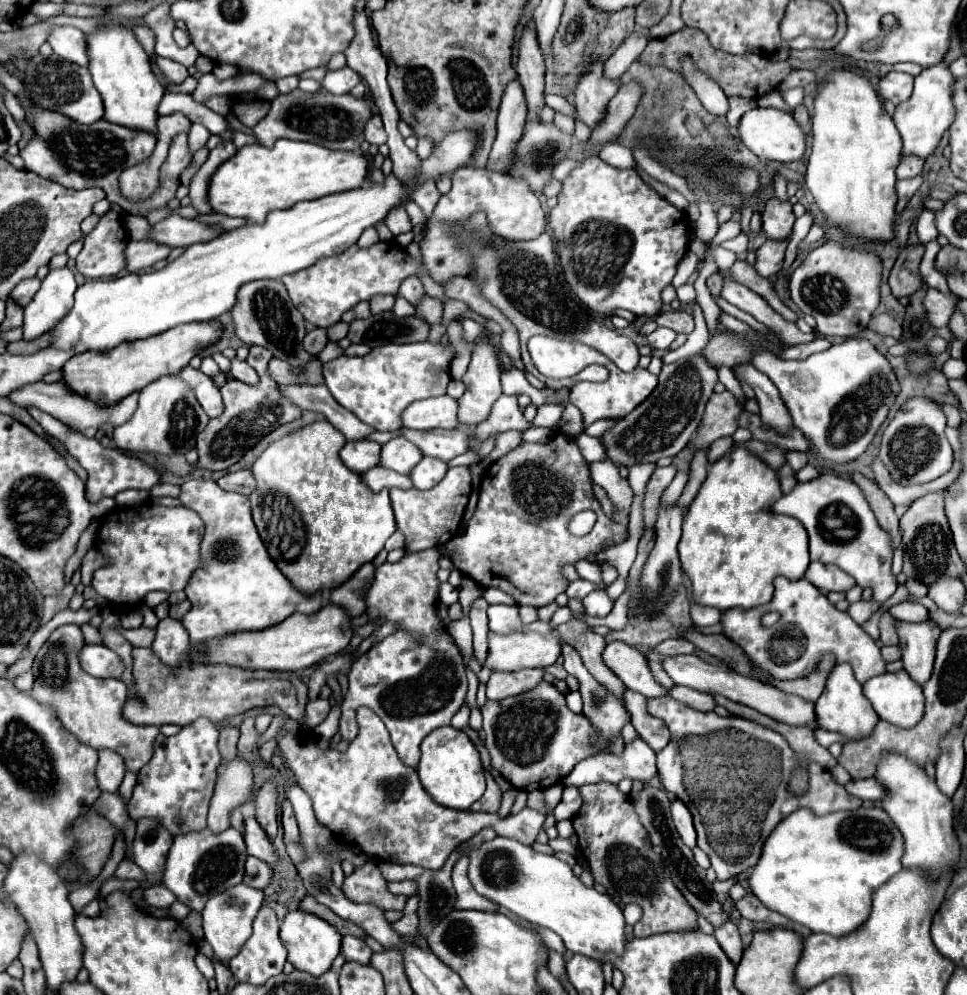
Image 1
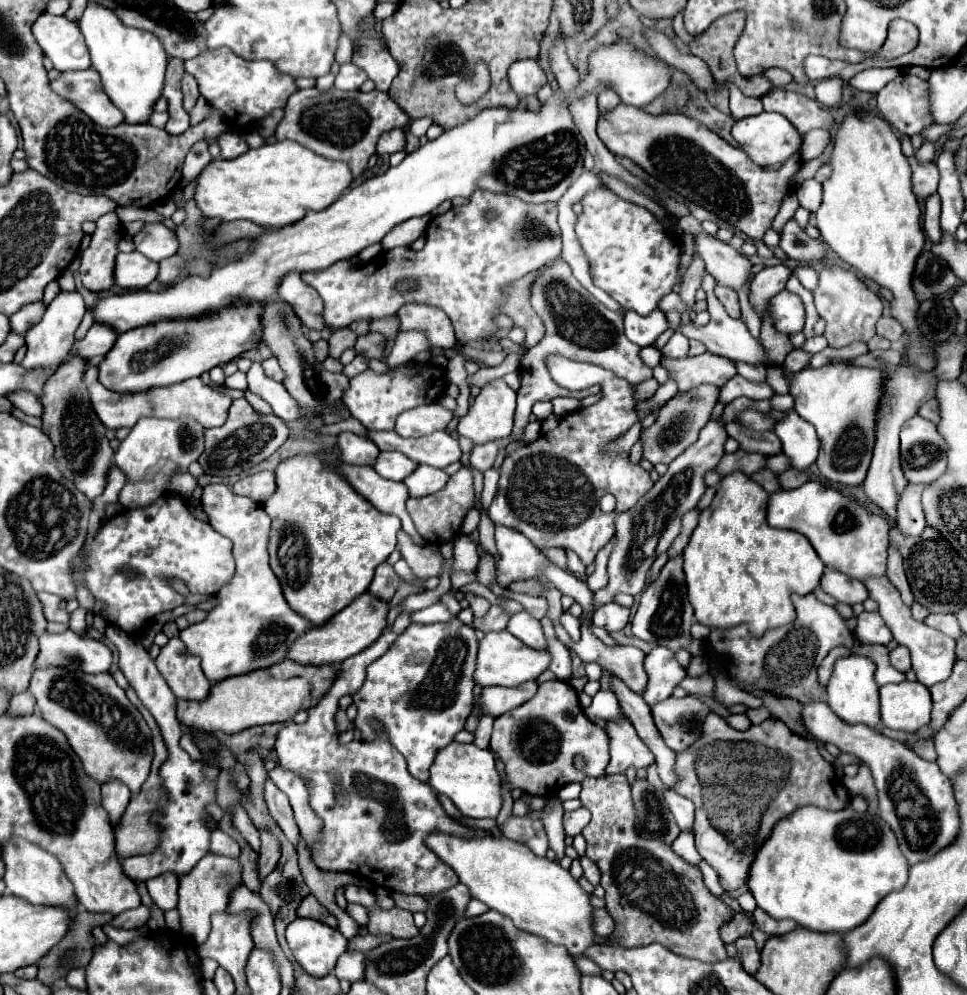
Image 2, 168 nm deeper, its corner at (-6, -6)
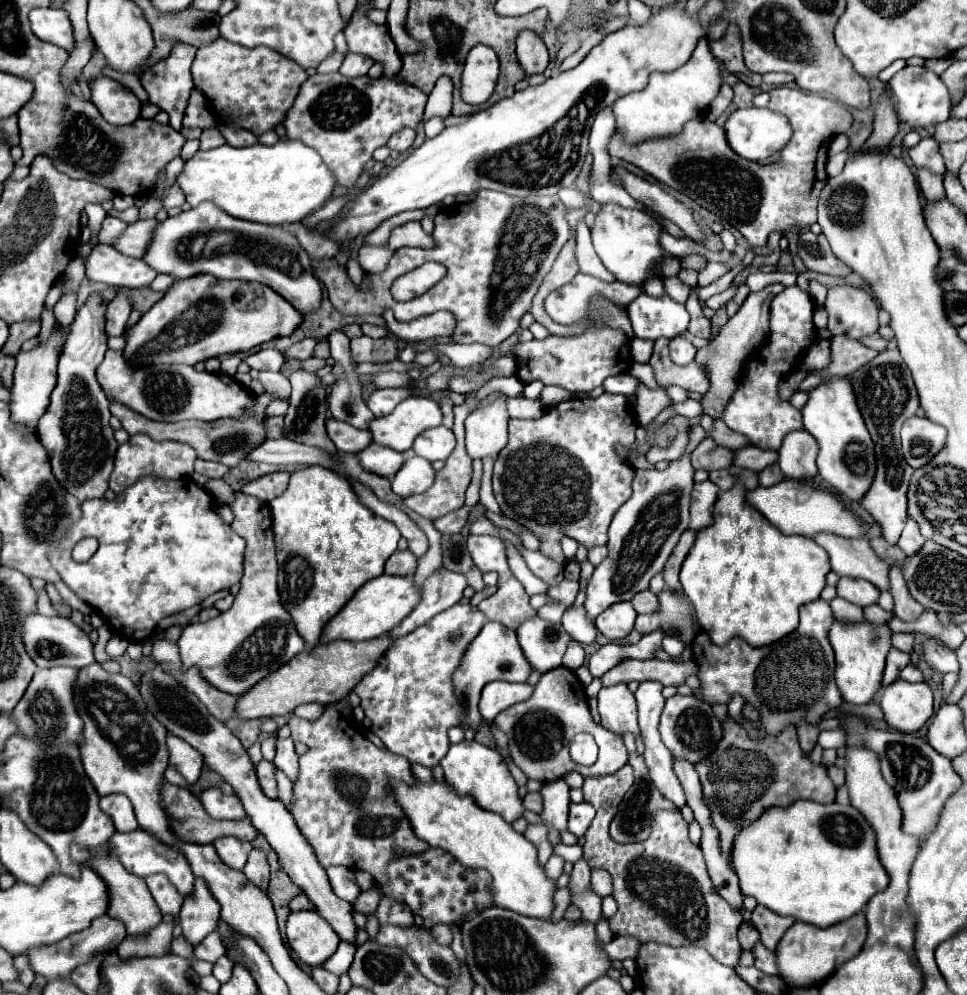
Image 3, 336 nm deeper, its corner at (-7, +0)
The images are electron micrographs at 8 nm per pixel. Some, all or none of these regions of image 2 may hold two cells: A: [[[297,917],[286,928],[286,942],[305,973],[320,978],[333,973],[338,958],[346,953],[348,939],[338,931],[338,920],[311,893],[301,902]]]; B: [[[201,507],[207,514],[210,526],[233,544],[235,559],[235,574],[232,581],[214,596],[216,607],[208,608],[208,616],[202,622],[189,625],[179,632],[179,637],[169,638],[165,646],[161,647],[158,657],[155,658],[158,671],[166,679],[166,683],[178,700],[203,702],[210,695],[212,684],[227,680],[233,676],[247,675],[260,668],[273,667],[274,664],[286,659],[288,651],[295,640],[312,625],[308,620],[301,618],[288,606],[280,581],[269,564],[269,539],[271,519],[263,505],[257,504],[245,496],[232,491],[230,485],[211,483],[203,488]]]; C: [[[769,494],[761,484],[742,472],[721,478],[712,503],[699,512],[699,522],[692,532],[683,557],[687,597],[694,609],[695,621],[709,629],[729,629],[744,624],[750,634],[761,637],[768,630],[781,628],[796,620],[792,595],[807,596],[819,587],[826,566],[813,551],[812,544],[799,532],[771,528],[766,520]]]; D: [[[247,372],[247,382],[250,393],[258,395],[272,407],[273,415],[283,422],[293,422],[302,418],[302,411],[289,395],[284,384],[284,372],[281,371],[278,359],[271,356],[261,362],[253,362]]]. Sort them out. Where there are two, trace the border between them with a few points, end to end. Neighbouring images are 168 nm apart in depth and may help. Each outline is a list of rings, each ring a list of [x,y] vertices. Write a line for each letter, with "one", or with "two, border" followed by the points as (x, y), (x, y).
A: two, border (297, 917), (312, 917), (336, 928)
B: two, border (179, 636), (185, 649), (190, 654), (199, 657), (203, 674), (211, 684)
C: one
D: two, border (261, 363), (263, 371), (269, 377), (281, 382)

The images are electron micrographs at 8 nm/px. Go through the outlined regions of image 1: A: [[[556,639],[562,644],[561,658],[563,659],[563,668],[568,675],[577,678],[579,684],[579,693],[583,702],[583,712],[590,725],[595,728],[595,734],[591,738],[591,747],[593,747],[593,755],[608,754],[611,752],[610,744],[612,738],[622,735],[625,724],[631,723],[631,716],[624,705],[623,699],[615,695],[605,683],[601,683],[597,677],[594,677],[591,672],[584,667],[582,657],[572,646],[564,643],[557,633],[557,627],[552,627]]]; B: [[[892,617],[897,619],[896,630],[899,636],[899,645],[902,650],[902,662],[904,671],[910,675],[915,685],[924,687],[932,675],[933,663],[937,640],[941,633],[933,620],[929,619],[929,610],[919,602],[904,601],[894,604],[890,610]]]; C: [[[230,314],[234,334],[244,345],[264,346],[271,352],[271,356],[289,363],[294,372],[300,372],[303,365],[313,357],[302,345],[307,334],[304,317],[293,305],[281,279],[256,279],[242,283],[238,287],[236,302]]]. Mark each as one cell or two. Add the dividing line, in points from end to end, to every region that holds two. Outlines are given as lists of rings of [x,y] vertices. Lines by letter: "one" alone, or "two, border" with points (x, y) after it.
A: one
B: two, border (929, 619), (920, 622), (897, 621)
C: one

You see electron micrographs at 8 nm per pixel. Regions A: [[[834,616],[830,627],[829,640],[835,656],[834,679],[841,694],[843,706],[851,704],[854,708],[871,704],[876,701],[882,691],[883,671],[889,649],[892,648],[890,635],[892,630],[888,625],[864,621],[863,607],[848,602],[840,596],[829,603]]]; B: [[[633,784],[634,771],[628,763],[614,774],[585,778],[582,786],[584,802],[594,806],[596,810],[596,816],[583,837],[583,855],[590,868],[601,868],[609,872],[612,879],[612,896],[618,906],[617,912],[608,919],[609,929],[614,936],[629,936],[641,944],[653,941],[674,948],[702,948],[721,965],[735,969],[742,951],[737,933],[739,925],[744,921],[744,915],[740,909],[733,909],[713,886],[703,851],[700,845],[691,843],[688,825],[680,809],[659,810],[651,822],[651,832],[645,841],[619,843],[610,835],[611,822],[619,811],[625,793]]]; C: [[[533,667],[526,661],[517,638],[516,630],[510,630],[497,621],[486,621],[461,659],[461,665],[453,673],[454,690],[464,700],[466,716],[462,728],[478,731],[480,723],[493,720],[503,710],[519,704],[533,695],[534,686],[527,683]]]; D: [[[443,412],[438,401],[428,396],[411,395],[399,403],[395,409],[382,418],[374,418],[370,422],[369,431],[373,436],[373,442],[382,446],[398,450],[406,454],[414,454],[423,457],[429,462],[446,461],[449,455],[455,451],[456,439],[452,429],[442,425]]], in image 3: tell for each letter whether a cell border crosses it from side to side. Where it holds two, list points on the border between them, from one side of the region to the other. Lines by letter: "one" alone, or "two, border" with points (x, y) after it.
A: two, border (834, 619), (843, 623), (863, 621)
B: one
C: two, border (526, 681), (489, 681), (481, 689), (477, 702), (477, 711), (484, 719)
D: two, border (441, 425), (439, 424), (421, 431), (412, 441), (411, 451)

